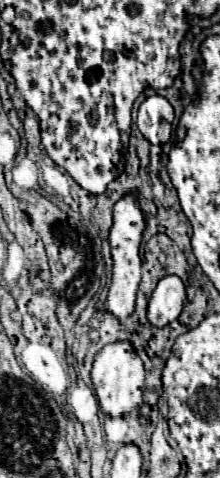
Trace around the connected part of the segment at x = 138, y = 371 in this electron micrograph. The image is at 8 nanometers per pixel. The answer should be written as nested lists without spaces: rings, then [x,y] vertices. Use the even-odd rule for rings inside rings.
[[[114,341],[100,349],[92,365],[92,383],[100,403],[100,409],[112,417],[134,413],[142,403],[144,387],[144,365],[130,341]]]

